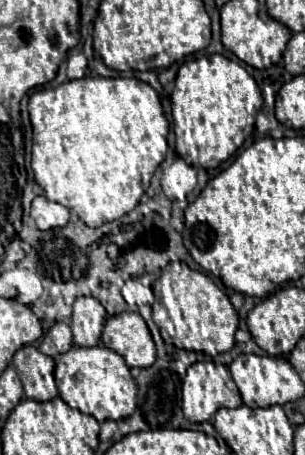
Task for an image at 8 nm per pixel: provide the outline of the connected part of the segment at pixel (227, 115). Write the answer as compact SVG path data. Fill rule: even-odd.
M206 54L180 66L172 92L173 131L176 152L196 168L218 168L252 134L256 114L262 108L262 92L254 78L222 54Z

